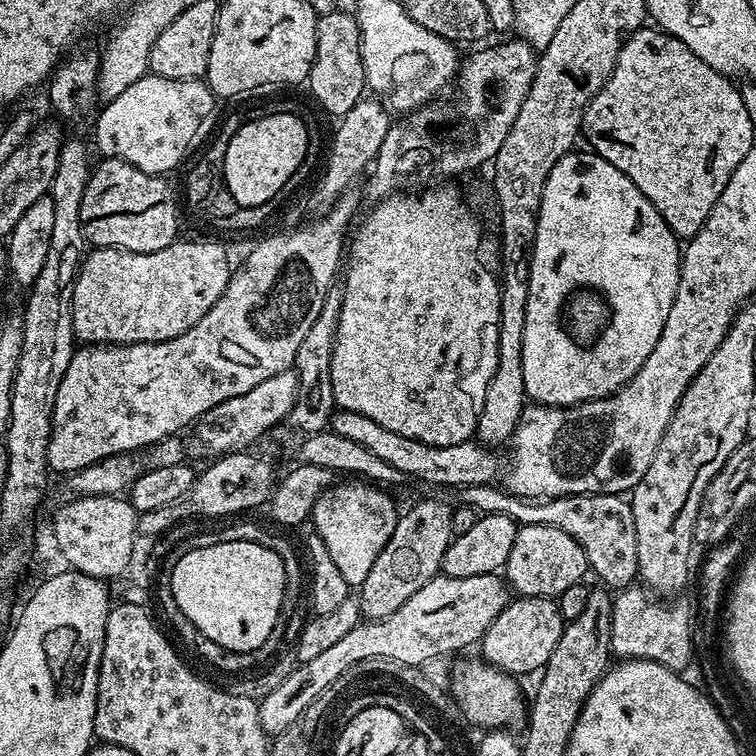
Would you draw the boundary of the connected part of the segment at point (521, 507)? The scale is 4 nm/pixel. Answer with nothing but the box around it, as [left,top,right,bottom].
[496,493,639,590]

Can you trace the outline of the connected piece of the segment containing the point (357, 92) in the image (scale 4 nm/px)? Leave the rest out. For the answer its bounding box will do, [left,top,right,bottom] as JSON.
[306,10,366,118]

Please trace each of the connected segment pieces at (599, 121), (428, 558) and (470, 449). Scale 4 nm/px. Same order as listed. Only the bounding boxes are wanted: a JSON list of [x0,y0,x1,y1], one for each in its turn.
[[582,26,754,238],[358,500,452,619],[330,410,496,488]]

